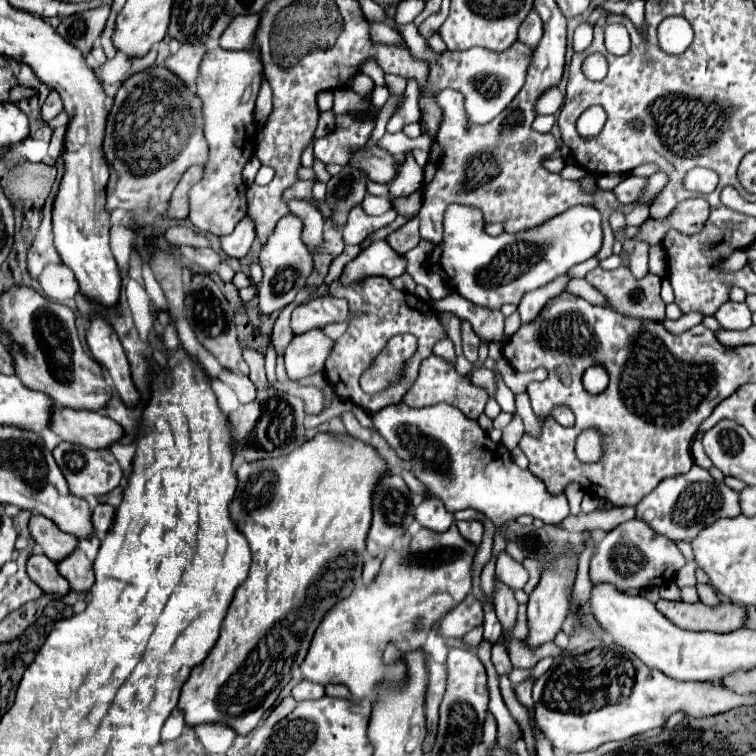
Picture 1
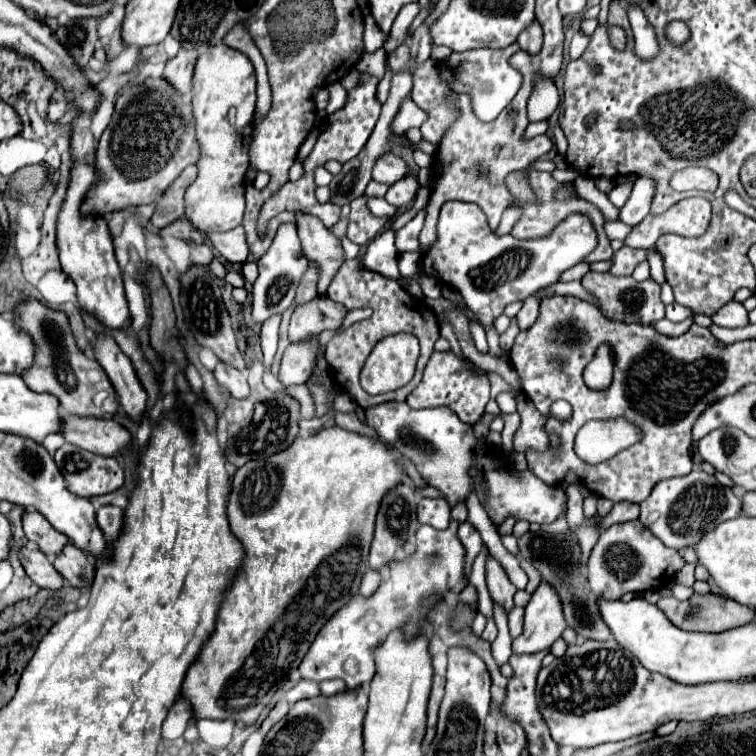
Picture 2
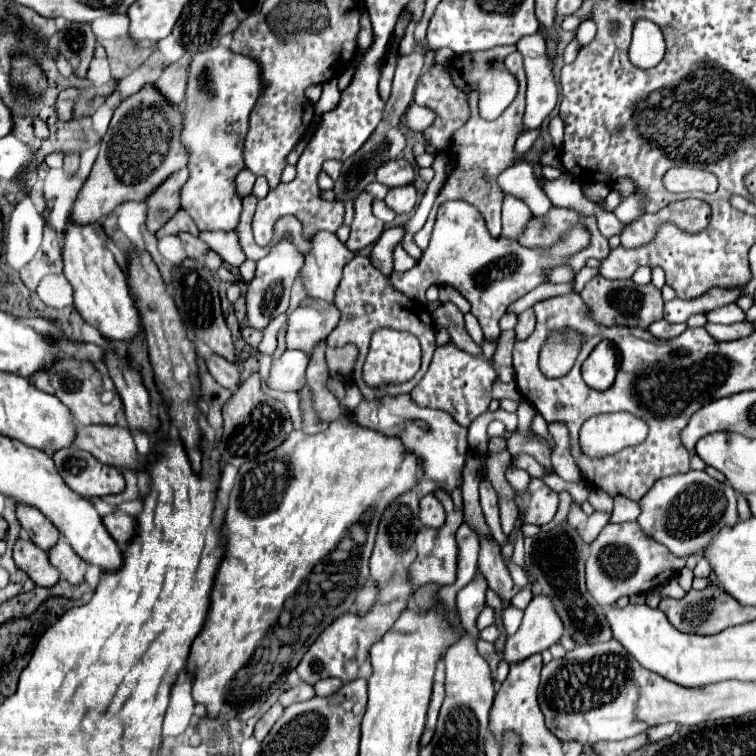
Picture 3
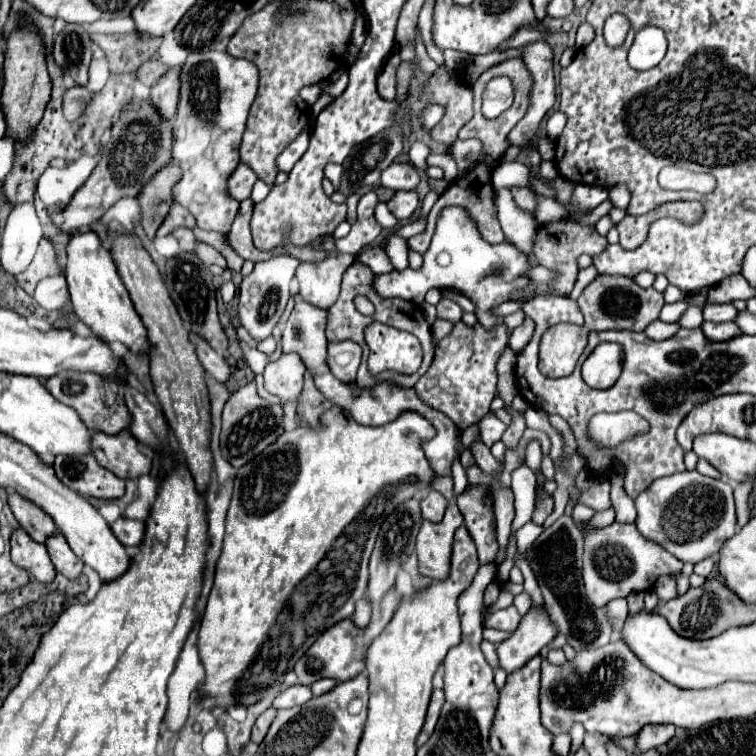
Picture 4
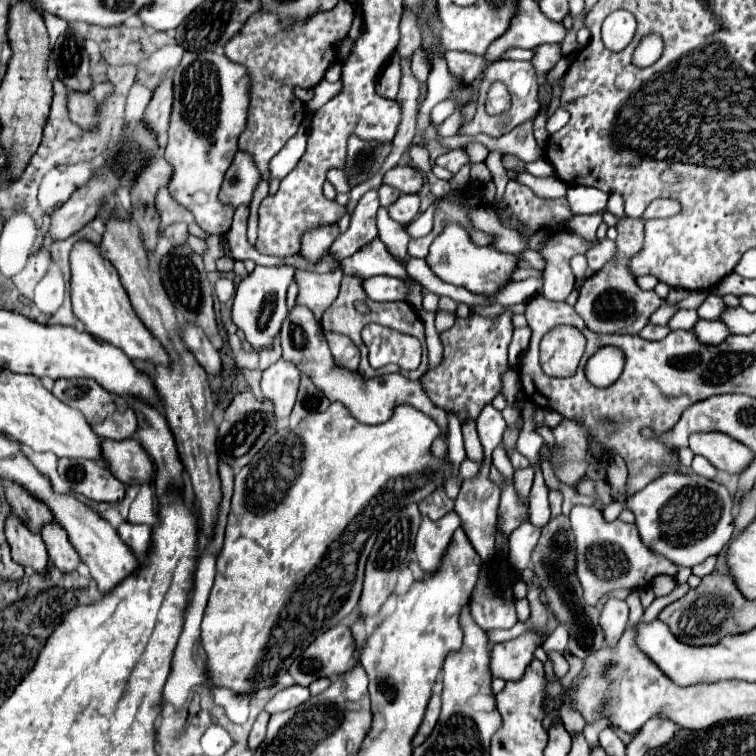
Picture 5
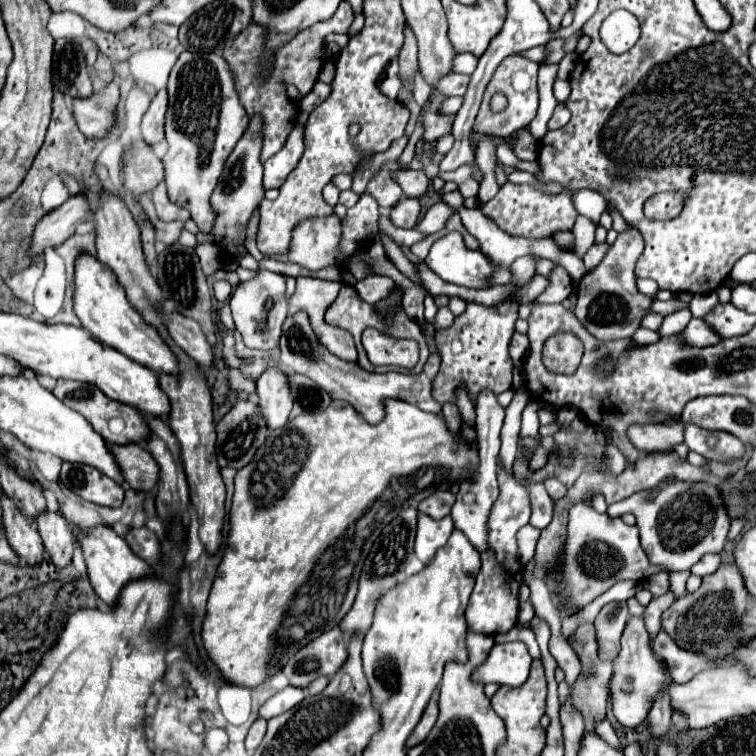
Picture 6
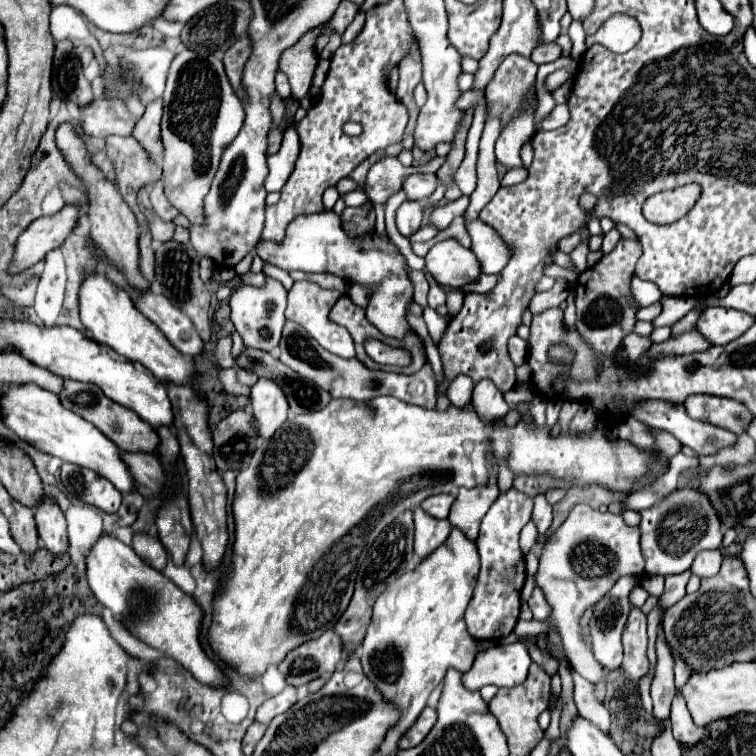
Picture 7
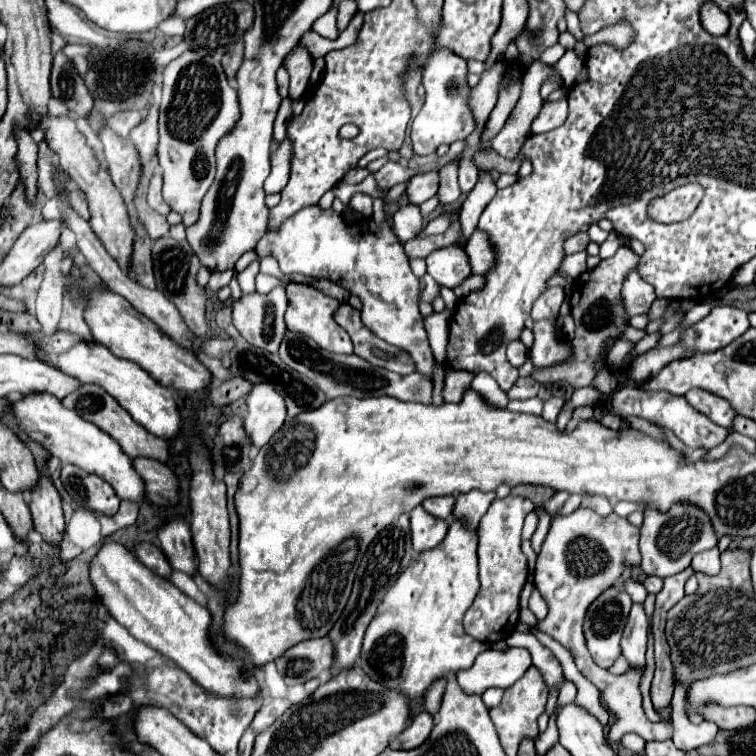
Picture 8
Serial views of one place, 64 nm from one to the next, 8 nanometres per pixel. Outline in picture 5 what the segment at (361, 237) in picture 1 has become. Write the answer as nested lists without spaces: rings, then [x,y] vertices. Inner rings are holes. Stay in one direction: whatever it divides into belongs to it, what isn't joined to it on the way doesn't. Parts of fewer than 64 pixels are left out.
[[[376,190],[366,192],[360,202],[356,204],[352,216],[350,216],[350,226],[344,234],[336,238],[336,244],[332,244],[330,254],[338,260],[352,256],[358,252],[364,244],[372,242],[378,236],[376,225],[376,214],[380,208],[378,204],[378,194]]]

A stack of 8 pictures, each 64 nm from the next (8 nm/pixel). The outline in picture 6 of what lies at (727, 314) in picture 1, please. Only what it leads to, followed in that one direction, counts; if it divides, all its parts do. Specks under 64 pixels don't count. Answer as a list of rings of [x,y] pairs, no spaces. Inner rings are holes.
[[[712,292],[712,294],[700,294],[700,296],[694,296],[694,298],[692,298],[692,302],[690,302],[690,312],[692,312],[694,318],[702,318],[702,316],[706,316],[716,304],[718,304],[716,292]]]

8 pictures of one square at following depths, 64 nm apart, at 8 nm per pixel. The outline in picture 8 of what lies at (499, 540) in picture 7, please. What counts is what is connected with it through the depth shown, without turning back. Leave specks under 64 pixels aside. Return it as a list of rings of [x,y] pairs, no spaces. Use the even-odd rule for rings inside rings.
[[[520,496],[494,500],[478,524],[478,560],[480,560],[480,592],[464,616],[464,630],[478,642],[494,644],[506,640],[518,623],[518,598],[528,578],[528,560],[520,550],[522,524],[534,504]]]

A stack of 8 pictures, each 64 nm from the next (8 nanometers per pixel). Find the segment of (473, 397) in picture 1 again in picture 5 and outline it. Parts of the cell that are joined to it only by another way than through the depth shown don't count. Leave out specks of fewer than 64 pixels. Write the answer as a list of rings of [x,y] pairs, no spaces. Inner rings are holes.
[[[506,310],[496,318],[484,318],[470,312],[468,318],[456,318],[456,324],[440,334],[444,346],[442,364],[424,374],[422,384],[430,400],[444,408],[454,410],[464,422],[480,414],[484,404],[494,400],[502,390],[502,374],[508,370],[508,344],[512,338],[512,312]]]

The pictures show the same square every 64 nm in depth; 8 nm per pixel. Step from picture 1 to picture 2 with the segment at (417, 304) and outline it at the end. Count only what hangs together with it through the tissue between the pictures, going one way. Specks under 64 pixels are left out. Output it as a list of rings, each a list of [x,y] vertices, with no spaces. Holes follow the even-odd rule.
[[[358,257],[344,262],[340,272],[336,274],[334,282],[328,288],[328,296],[332,300],[336,300],[338,304],[340,302],[346,304],[346,310],[354,310],[354,308],[372,308],[374,310],[368,320],[354,322],[352,326],[342,330],[340,334],[336,334],[328,342],[326,360],[328,360],[330,368],[332,368],[336,384],[340,388],[344,388],[346,392],[350,392],[362,408],[368,408],[368,406],[374,406],[374,404],[380,404],[380,402],[388,402],[388,400],[406,400],[406,396],[412,392],[412,388],[416,388],[416,384],[422,380],[422,372],[426,368],[426,362],[434,352],[434,342],[440,336],[434,312],[430,312],[430,308],[422,300],[410,298],[410,294],[404,292],[404,288],[400,288],[398,280],[392,280],[392,278],[386,278],[386,276],[382,276],[378,272],[368,270]],[[394,332],[410,332],[410,334],[418,336],[418,340],[420,340],[420,358],[418,358],[418,364],[416,364],[416,374],[406,386],[402,386],[402,388],[398,388],[394,392],[368,396],[364,392],[364,388],[360,388],[360,380],[358,380],[360,370],[362,370],[370,350],[374,348],[374,344],[380,338],[384,338],[388,334],[394,334]]]

